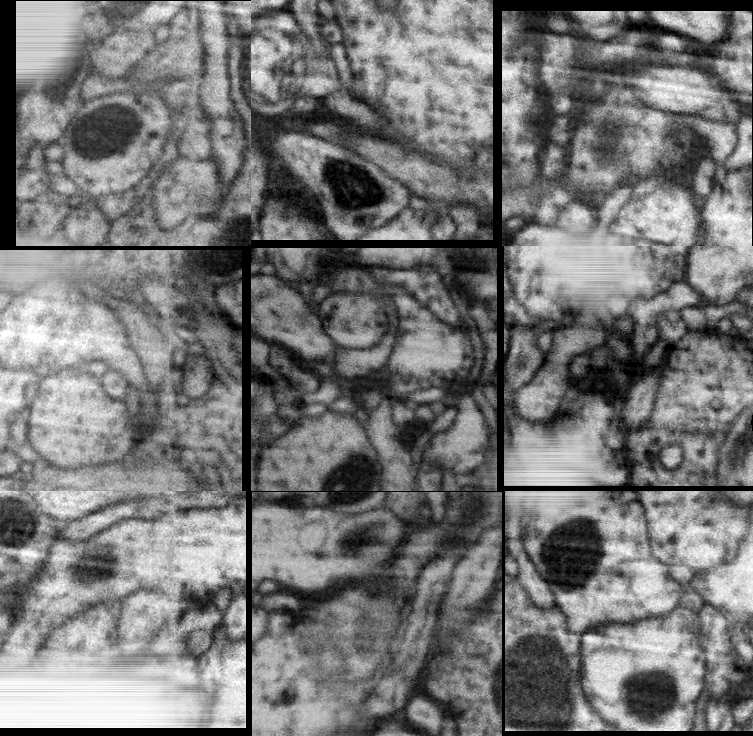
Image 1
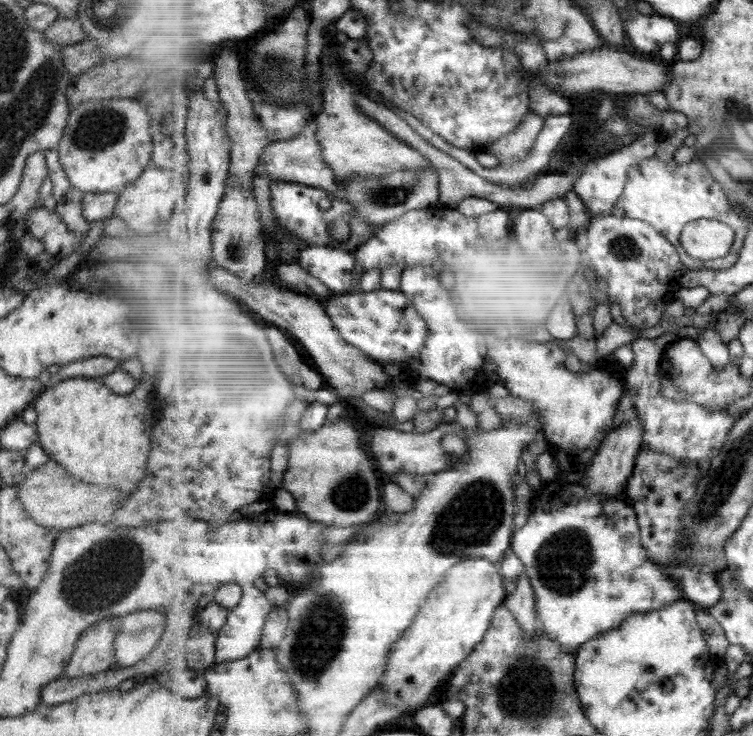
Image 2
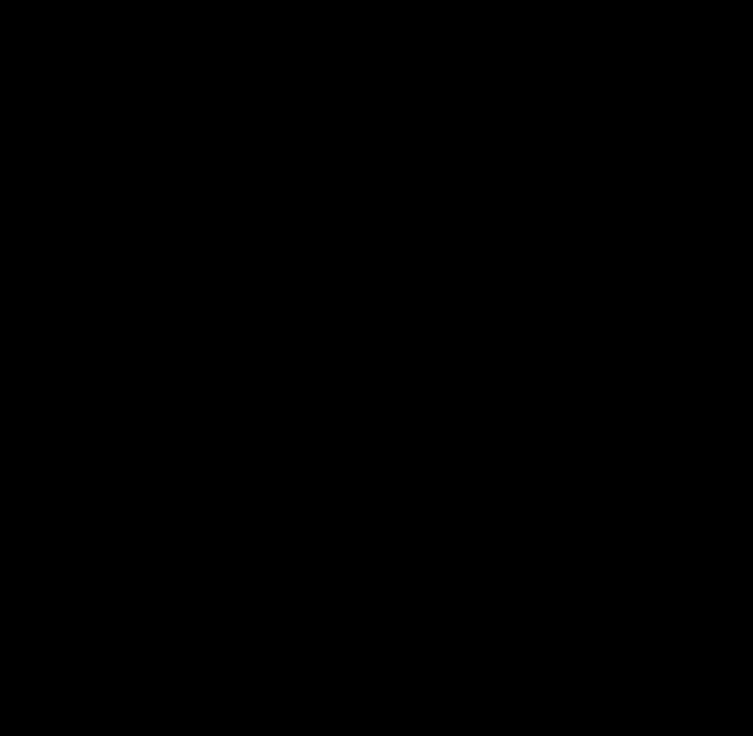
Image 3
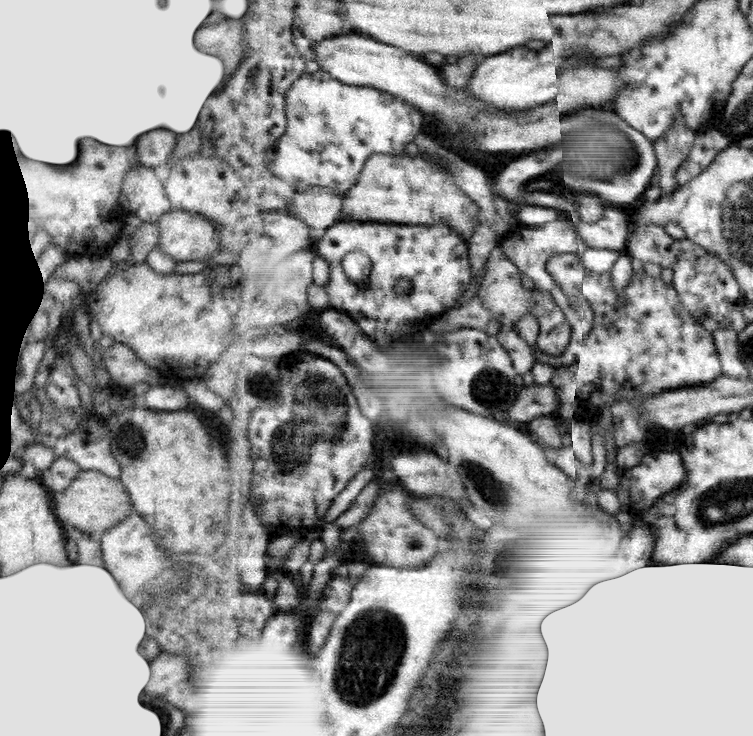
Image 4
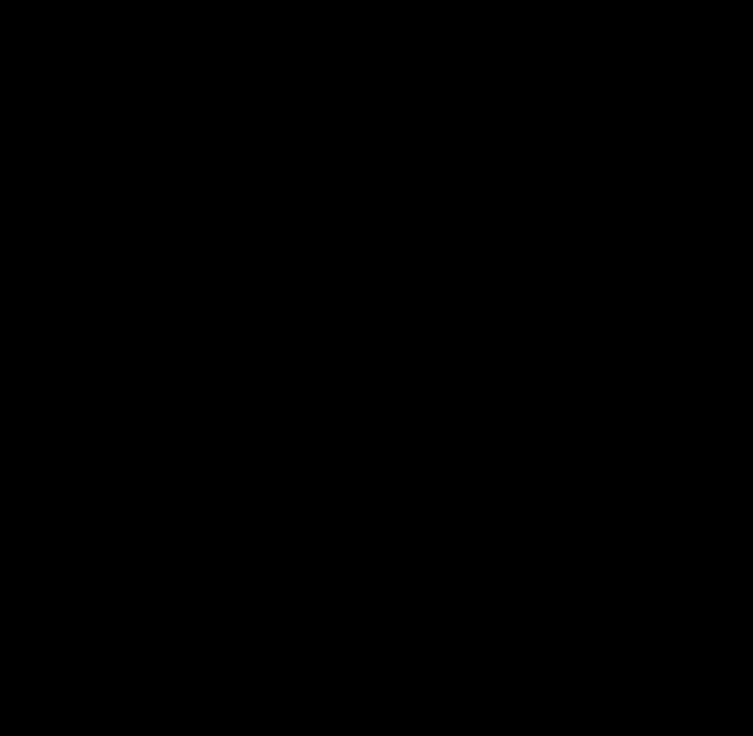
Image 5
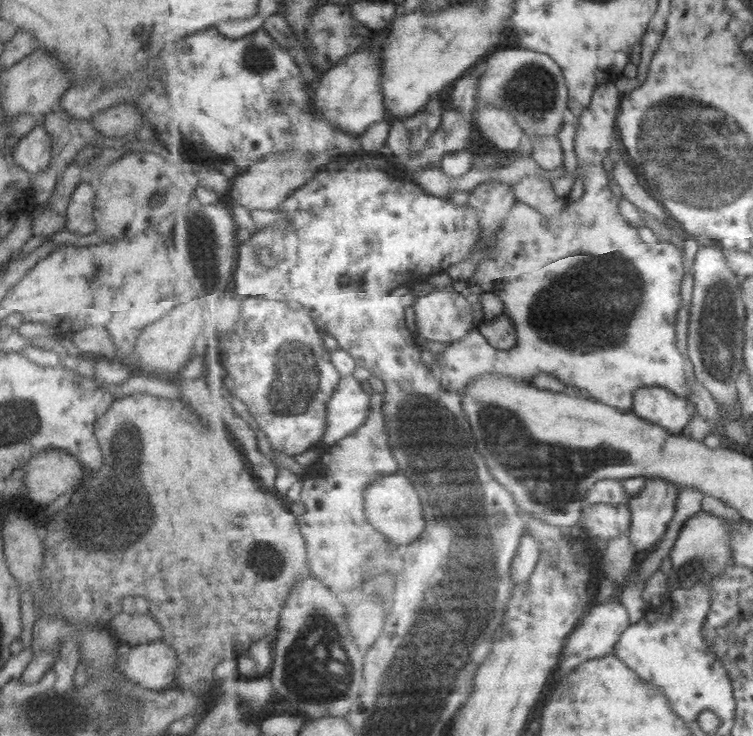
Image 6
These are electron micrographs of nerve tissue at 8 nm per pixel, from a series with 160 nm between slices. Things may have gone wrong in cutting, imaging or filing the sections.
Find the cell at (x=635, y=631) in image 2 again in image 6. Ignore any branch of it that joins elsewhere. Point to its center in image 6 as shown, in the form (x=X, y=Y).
(x=671, y=655)

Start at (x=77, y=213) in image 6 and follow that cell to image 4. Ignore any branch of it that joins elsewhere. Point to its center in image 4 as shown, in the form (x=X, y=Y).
(x=185, y=236)

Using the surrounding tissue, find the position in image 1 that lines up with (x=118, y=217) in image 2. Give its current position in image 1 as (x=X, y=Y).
(x=133, y=217)

